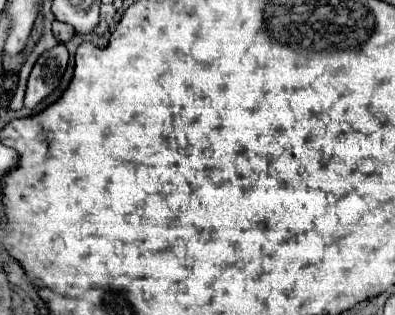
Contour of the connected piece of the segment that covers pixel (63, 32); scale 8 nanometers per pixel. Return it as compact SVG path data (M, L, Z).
M55 21L55 23L53 23L53 35L55 35L55 39L57 39L59 43L65 43L65 41L69 41L69 39L75 35L75 31L73 31L71 25L61 23L61 21Z

